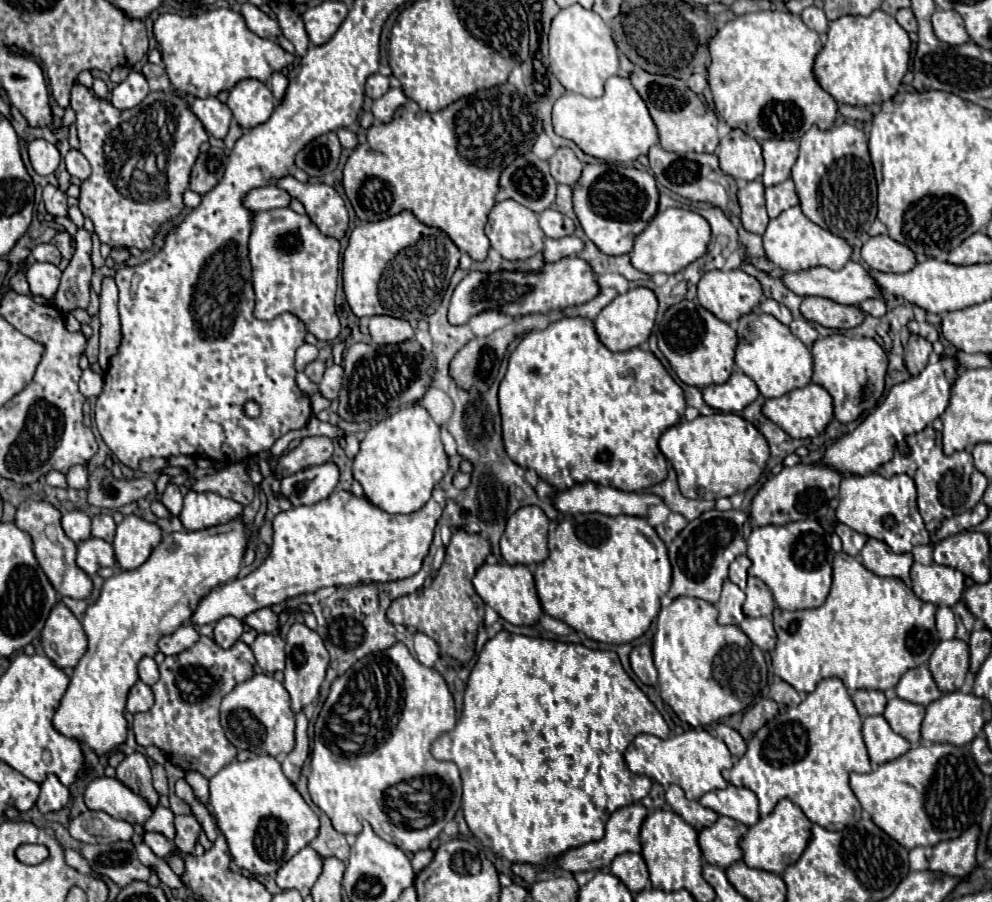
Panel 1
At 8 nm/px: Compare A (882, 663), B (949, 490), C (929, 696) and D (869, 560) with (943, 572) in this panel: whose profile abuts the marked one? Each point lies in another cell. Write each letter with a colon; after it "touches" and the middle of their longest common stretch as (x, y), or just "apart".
A: touches (922, 599)
B: apart
C: apart
D: touches (909, 574)

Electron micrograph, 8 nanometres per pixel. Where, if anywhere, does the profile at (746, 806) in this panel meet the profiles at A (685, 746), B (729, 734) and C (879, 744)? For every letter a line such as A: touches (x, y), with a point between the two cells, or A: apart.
A: touches (713, 789)
B: apart
C: apart

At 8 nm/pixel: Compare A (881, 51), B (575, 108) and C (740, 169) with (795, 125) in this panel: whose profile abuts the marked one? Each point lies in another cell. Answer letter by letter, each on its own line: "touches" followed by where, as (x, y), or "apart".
A: touches (815, 76)
B: apart
C: touches (746, 133)

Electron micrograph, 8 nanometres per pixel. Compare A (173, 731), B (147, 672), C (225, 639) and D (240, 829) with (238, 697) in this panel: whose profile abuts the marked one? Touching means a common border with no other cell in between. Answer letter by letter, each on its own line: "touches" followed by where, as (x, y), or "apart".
A: touches (219, 716)
B: apart
C: apart
D: touches (268, 755)

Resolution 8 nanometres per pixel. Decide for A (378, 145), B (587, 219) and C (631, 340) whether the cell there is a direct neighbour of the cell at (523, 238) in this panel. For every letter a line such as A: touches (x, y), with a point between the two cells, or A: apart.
A: touches (484, 228)
B: apart
C: apart

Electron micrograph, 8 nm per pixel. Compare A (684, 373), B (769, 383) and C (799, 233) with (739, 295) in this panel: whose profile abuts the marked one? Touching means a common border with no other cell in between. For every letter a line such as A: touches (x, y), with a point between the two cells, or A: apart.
A: touches (713, 313)
B: touches (751, 313)
C: apart

